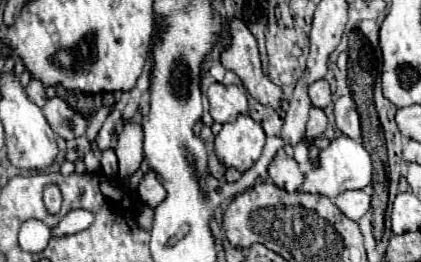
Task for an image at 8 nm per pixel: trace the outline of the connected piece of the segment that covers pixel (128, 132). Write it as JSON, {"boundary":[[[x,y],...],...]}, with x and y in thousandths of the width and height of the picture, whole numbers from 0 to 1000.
{"boundary":[[[321,450],[302,458],[278,557],[273,557],[273,588],[283,603],[283,672],[287,679],[306,679],[311,664],[321,664],[330,649],[330,626],[340,611],[340,481],[335,466],[325,466]]]}

